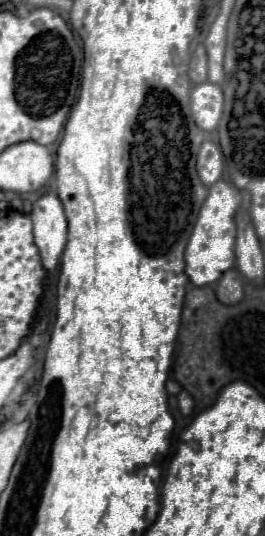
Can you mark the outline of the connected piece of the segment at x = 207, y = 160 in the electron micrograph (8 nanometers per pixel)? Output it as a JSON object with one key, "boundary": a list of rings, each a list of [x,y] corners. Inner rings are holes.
{"boundary":[[[205,141],[201,145],[199,157],[197,157],[197,173],[205,187],[211,187],[215,181],[219,181],[223,173],[223,155],[217,143]]]}

